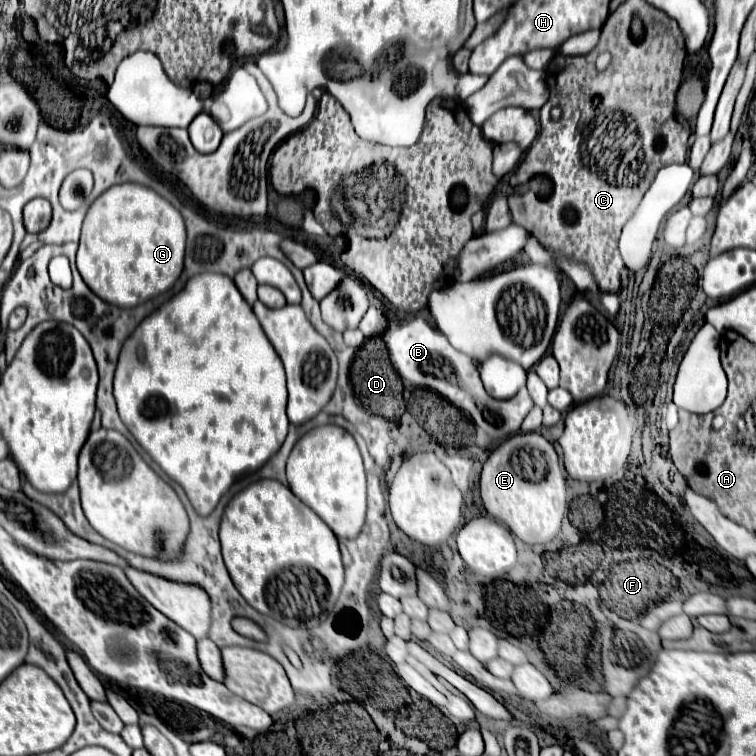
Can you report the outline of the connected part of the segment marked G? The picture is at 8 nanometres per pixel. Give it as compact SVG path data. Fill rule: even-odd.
M113 185L93 201L85 215L77 269L103 301L135 307L173 287L183 271L185 239L183 217L167 199L145 185Z

